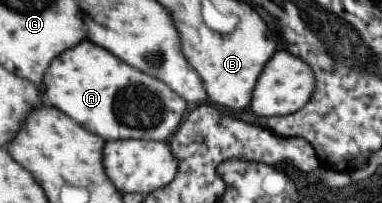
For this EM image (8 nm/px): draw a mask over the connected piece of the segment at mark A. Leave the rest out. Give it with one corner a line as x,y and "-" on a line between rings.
79,43
57,55
43,75
43,87
55,109
103,139
166,141
191,108
158,79
121,63
93,43

